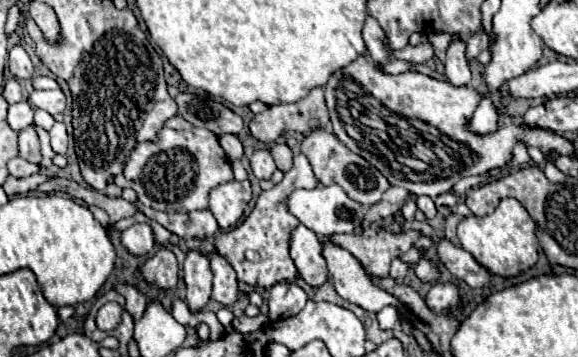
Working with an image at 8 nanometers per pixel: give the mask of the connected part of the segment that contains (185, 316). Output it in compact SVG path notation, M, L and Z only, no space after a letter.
M175 299L175 301L173 301L173 311L171 311L171 315L173 315L179 323L191 323L193 327L199 325L199 323L203 323L203 321L201 321L201 313L199 313L199 311L193 313L181 299Z

